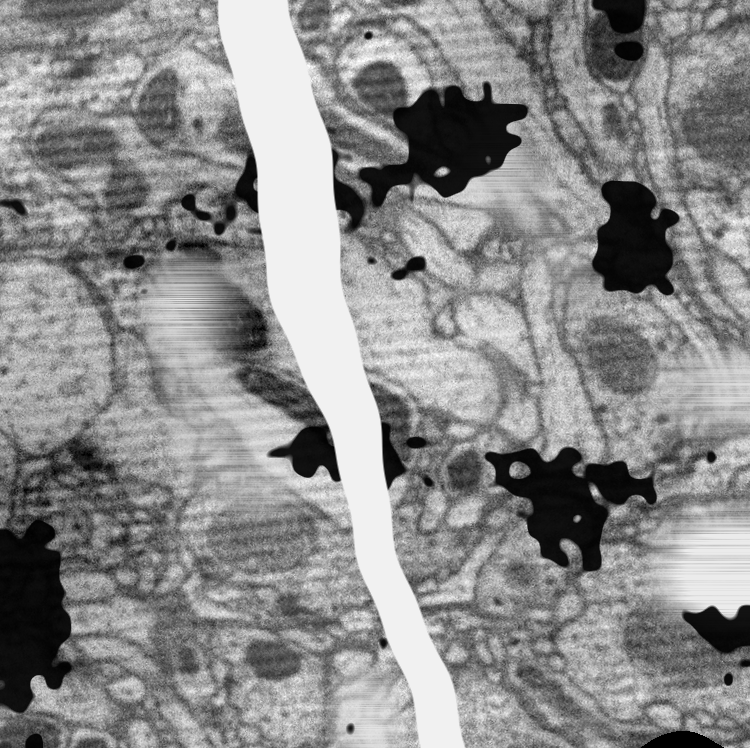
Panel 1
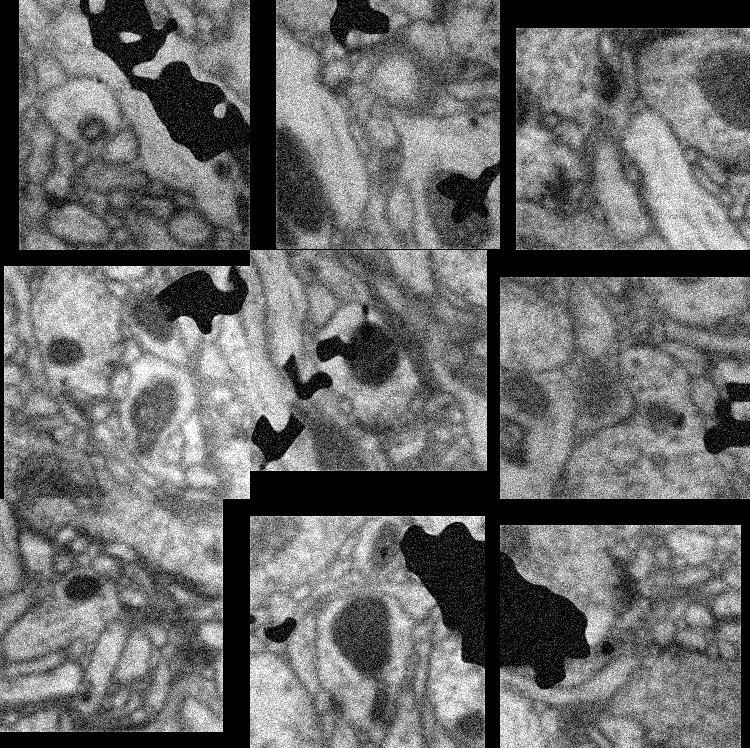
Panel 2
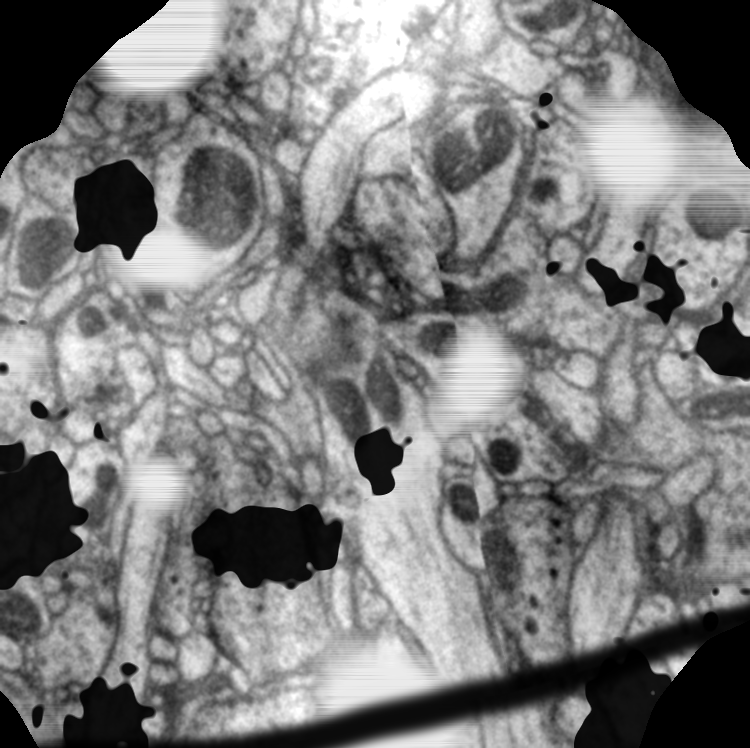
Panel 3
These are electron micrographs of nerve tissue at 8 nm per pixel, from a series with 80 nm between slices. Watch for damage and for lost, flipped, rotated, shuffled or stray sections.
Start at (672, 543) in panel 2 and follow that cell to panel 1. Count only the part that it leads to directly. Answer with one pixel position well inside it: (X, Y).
(402, 690)

